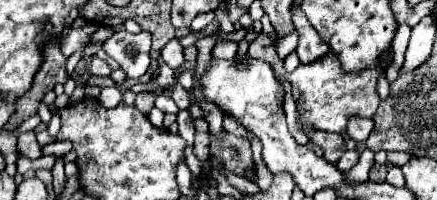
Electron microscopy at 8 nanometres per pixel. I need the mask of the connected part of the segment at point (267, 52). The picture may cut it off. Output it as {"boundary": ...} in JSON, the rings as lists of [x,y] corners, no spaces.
{"boundary":[[[260,33],[258,35],[258,39],[254,41],[254,43],[250,43],[250,55],[252,57],[258,57],[258,59],[264,59],[264,61],[268,61],[272,67],[274,67],[274,73],[278,73],[278,75],[286,75],[284,73],[284,63],[278,59],[278,55],[276,55],[276,41],[274,39],[270,39],[266,33]]]}

